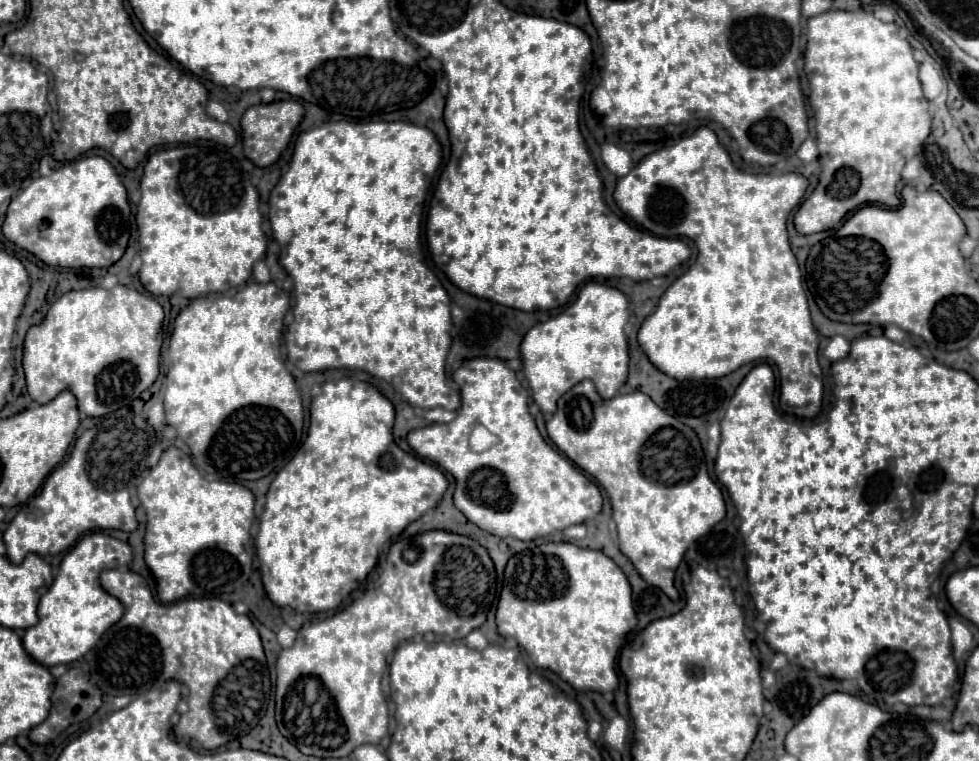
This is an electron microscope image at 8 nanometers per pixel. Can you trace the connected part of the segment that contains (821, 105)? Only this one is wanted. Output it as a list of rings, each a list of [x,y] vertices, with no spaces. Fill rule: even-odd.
[[[857,9],[857,11],[825,11],[821,15],[815,15],[807,21],[807,51],[805,51],[805,73],[807,73],[807,79],[809,79],[809,87],[811,87],[811,107],[815,111],[815,133],[817,133],[817,145],[819,145],[819,151],[821,151],[821,177],[819,177],[819,185],[817,189],[813,191],[811,197],[807,197],[807,201],[799,207],[799,211],[795,213],[795,229],[803,235],[811,235],[811,233],[821,233],[821,231],[827,231],[827,229],[833,229],[839,225],[839,221],[853,209],[857,209],[859,205],[863,203],[881,203],[881,205],[887,205],[887,207],[897,207],[901,201],[897,197],[897,189],[895,185],[899,183],[901,179],[901,169],[903,165],[915,157],[915,149],[919,145],[923,145],[923,141],[929,137],[929,131],[931,131],[931,109],[929,109],[929,101],[925,99],[923,95],[923,89],[921,89],[921,81],[917,77],[919,73],[919,65],[917,61],[913,59],[913,51],[911,51],[911,45],[907,39],[903,37],[897,37],[899,33],[899,27],[895,23],[885,23],[885,21],[879,21],[877,17],[873,17],[873,13],[867,13],[863,9]],[[841,171],[853,171],[855,177],[859,175],[859,181],[857,183],[847,183],[845,179],[839,183],[837,181],[837,175]]]

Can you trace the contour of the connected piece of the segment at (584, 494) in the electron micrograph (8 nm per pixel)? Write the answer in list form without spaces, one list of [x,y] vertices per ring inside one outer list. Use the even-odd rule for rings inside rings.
[[[471,359],[463,363],[455,373],[453,379],[457,383],[463,383],[461,387],[461,409],[457,411],[457,417],[451,423],[439,423],[439,425],[427,425],[421,429],[415,429],[409,433],[407,441],[409,445],[425,459],[435,463],[435,453],[437,453],[437,465],[445,471],[449,471],[455,481],[455,507],[477,527],[491,535],[499,537],[515,537],[521,541],[533,541],[541,535],[551,535],[557,531],[563,531],[571,525],[585,523],[589,519],[595,519],[601,513],[603,497],[599,487],[575,465],[561,455],[559,451],[553,451],[549,443],[541,437],[533,415],[529,413],[529,393],[517,379],[517,375],[505,365],[503,359]],[[481,423],[485,425],[493,435],[497,435],[501,441],[481,453],[471,451],[469,447],[469,437],[473,431],[473,425]]]

